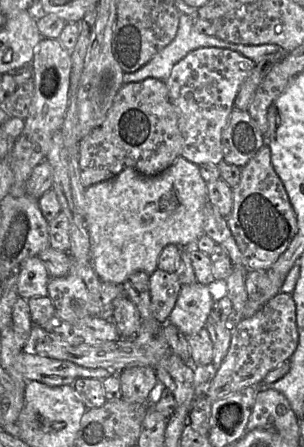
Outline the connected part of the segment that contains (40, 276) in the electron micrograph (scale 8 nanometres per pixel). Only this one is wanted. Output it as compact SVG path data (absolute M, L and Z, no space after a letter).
M38 256L24 260L18 268L18 296L28 300L48 296L50 275Z

